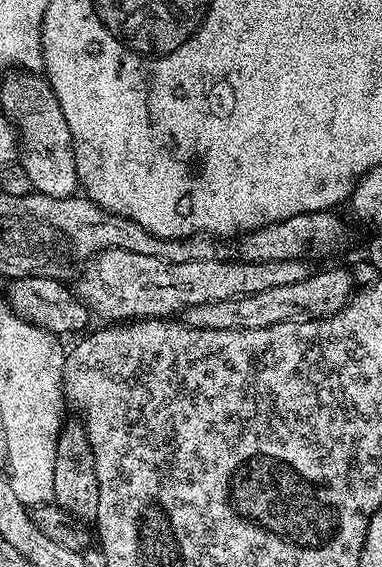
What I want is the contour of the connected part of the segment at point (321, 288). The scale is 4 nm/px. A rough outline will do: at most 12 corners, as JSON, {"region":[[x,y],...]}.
{"region":[[347,270],[183,311],[186,326],[252,330],[329,318],[351,300]]}

